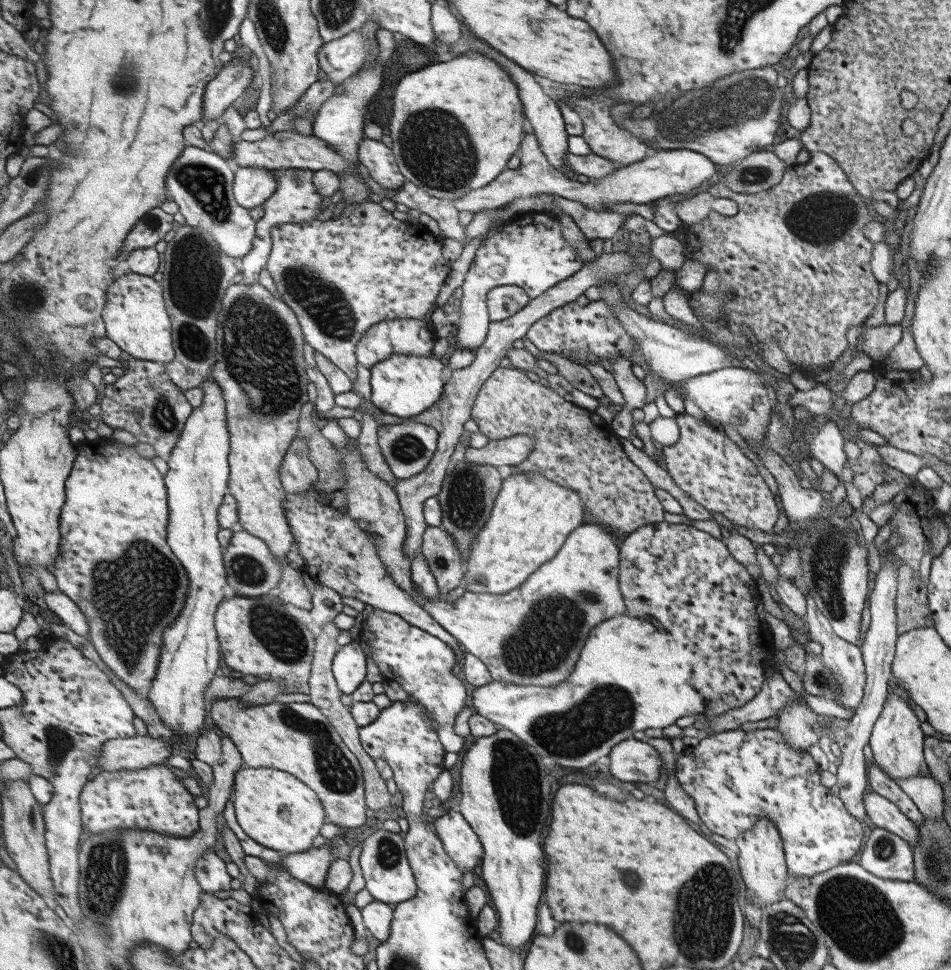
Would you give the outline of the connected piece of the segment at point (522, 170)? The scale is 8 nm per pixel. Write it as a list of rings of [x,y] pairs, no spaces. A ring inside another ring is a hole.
[[[532,126],[526,133],[526,139],[521,148],[522,153],[519,156],[521,162],[518,169],[506,169],[489,187],[469,192],[462,198],[452,200],[452,206],[459,212],[478,213],[486,209],[502,208],[512,200],[523,196],[538,197],[547,194],[580,202],[582,206],[590,208],[594,212],[602,212],[607,211],[610,206],[620,203],[646,205],[658,201],[658,198],[666,198],[670,194],[688,194],[688,192],[704,186],[704,182],[708,182],[716,176],[716,164],[700,152],[693,152],[689,149],[655,149],[646,159],[634,163],[630,167],[614,170],[611,175],[602,179],[589,178],[588,182],[578,182],[571,174],[558,172],[546,160]]]

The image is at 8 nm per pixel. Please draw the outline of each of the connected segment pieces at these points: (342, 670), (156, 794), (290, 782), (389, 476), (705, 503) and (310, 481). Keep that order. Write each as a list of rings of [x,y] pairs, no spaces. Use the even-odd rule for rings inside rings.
[[[352,641],[344,646],[338,653],[333,669],[340,689],[351,696],[366,678],[366,656],[361,644]]]
[[[168,764],[146,769],[102,771],[90,781],[81,796],[86,836],[114,829],[141,828],[178,838],[194,836],[200,828],[200,807]]]
[[[246,768],[237,774],[234,800],[245,831],[268,848],[282,854],[308,852],[314,848],[322,828],[330,822],[321,796],[306,781],[276,768]]]
[[[361,398],[360,407],[364,409],[364,412],[362,412],[363,423],[360,436],[356,440],[358,440],[358,448],[360,448],[361,456],[370,469],[370,472],[374,472],[382,480],[388,481],[394,488],[398,479],[392,474],[378,444],[378,426],[380,424],[376,422],[373,416],[375,406],[371,400]]]
[[[677,414],[675,420],[679,426],[678,442],[660,457],[672,480],[711,513],[721,512],[733,524],[772,533],[778,522],[778,506],[756,464],[744,464],[740,447],[728,440],[728,434],[714,432],[708,422],[702,424],[702,419],[696,420],[688,414]]]
[[[296,437],[292,442],[286,460],[280,468],[282,484],[291,494],[312,490],[314,482],[318,482],[316,464],[310,458],[310,444],[308,440]]]

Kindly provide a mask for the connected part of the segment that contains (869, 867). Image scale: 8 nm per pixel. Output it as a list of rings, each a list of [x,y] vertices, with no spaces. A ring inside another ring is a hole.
[[[872,829],[859,858],[857,863],[878,878],[910,882],[915,877],[913,847],[886,829]]]

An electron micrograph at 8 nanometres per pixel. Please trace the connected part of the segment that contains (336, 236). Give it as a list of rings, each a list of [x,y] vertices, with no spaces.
[[[370,201],[364,204],[358,204],[358,206],[349,206],[343,210],[341,216],[336,219],[330,219],[329,217],[320,218],[310,223],[287,223],[274,227],[273,230],[274,248],[271,255],[271,261],[267,270],[271,273],[279,293],[282,298],[297,312],[299,319],[301,320],[307,342],[315,349],[320,350],[322,354],[326,354],[328,358],[331,358],[335,364],[343,368],[350,376],[350,381],[354,383],[354,379],[357,375],[357,356],[355,353],[356,345],[362,338],[362,335],[377,322],[383,320],[394,319],[424,319],[426,314],[434,308],[434,302],[436,302],[436,296],[438,294],[438,288],[444,286],[448,280],[449,275],[446,272],[450,272],[450,266],[448,260],[442,258],[442,252],[440,252],[440,242],[436,236],[432,236],[428,230],[426,230],[426,238],[424,238],[424,226],[420,226],[420,223],[407,223],[396,220],[392,214],[380,204],[375,204]]]

